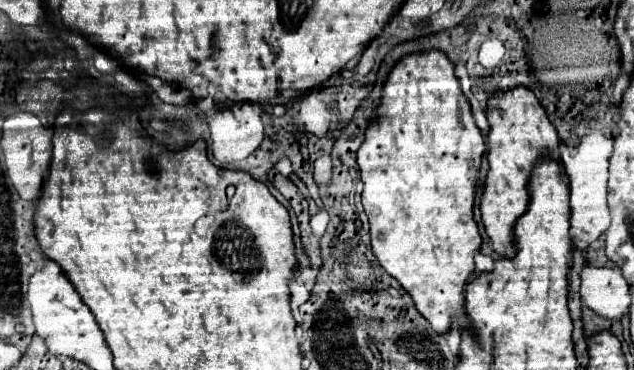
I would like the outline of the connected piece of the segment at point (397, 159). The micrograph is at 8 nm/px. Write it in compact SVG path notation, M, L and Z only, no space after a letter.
M440 49L404 55L392 67L376 117L366 127L366 139L358 149L362 173L362 205L370 221L372 251L378 263L412 295L416 309L430 321L436 333L444 333L458 317L460 327L468 327L464 315L464 285L474 271L474 251L482 237L472 217L474 187L478 183L480 159L486 151L484 135L478 129L470 103L460 89L454 65Z

